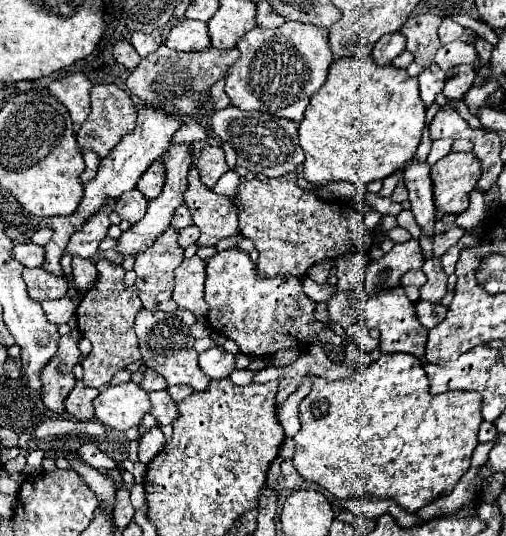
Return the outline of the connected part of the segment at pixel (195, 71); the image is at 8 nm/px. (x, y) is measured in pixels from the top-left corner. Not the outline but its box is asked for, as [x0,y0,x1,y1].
[126,44,238,118]

